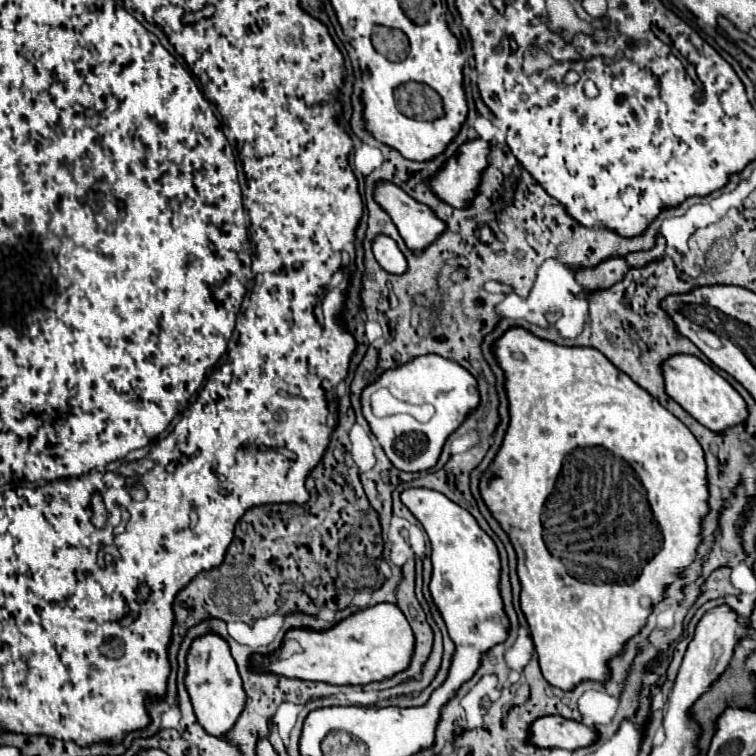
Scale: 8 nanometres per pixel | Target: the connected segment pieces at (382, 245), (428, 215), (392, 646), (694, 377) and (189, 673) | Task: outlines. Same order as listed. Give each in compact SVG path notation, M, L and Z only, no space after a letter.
M377 235L373 239L373 255L377 259L377 263L387 271L387 273L405 273L407 269L407 261L403 257L403 253L399 251L397 243L387 237L387 235Z
M377 181L373 199L391 217L409 249L425 249L445 229L431 209L419 205L395 183Z
M377 603L375 607L361 609L347 619L335 623L331 629L293 627L285 633L301 645L301 653L289 659L267 659L267 655L253 655L255 673L273 673L289 679L325 681L331 685L365 685L371 681L387 679L409 665L413 637L403 611L393 603Z
M671 355L669 359L663 361L661 365L663 379L665 379L665 391L667 395L679 403L689 415L693 415L701 425L709 427L711 431L725 431L727 427L733 427L747 417L747 405L741 399L741 395L717 373L713 371L707 363L693 355Z
M207 633L193 639L187 651L185 687L191 697L197 721L207 733L221 737L227 729L231 729L231 725L235 725L235 717L239 717L245 705L245 691L237 673L237 665L231 657L229 645L221 635Z

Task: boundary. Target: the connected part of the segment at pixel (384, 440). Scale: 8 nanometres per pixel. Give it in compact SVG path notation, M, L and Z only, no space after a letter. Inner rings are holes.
M421 355L407 361L405 365L387 369L375 383L367 385L361 394L363 417L369 423L389 461L401 471L425 471L433 467L439 459L445 439L465 421L467 413L473 411L477 405L479 391L475 377L471 377L471 373L467 373L467 369L463 369L459 363L443 359L439 355ZM379 387L389 389L393 397L411 405L431 403L435 407L433 419L427 423L419 423L411 415L391 415L385 419L377 419L371 410L370 397Z

